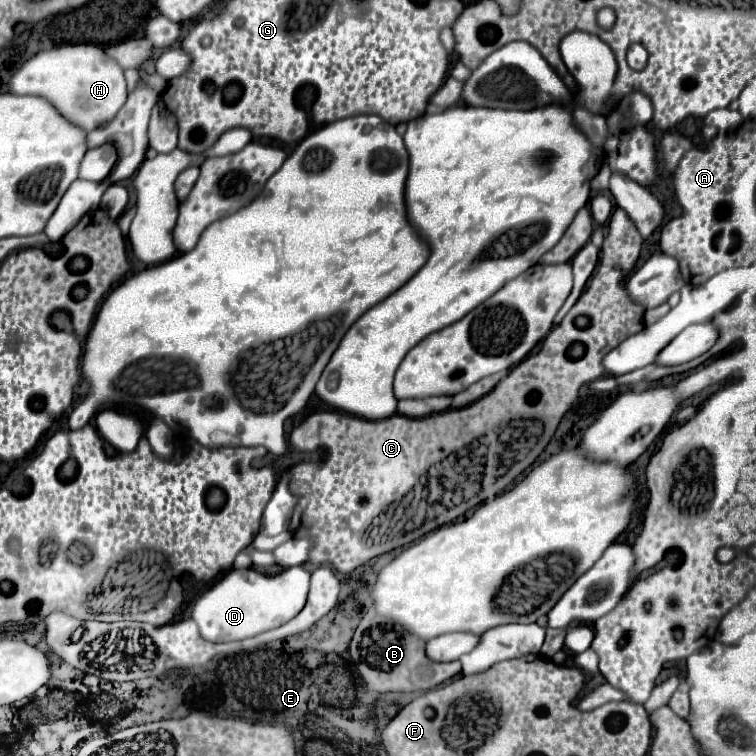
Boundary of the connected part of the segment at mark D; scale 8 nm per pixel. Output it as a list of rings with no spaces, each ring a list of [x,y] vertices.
[[[303,566],[289,568],[277,576],[263,576],[253,568],[231,570],[195,602],[193,620],[201,636],[209,642],[245,640],[279,628],[303,610],[309,592],[309,576]]]

